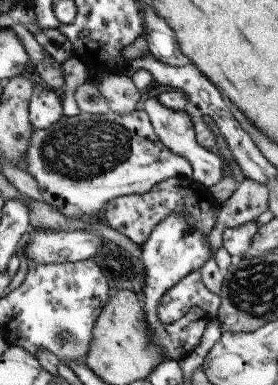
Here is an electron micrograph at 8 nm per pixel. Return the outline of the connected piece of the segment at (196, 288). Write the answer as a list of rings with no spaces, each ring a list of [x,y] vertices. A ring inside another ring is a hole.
[[[192,269],[160,297],[156,314],[160,322],[170,324],[180,320],[192,306],[198,306],[213,319],[217,317],[220,305],[221,298],[202,283],[200,269]]]

